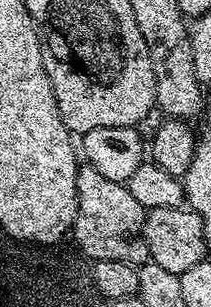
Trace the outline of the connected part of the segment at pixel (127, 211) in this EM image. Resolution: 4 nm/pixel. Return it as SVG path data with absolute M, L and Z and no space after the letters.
M85 163L76 179L77 209L71 235L91 261L125 262L141 266L149 257L149 248L142 235L145 210L132 198L126 184L104 179L103 175Z

